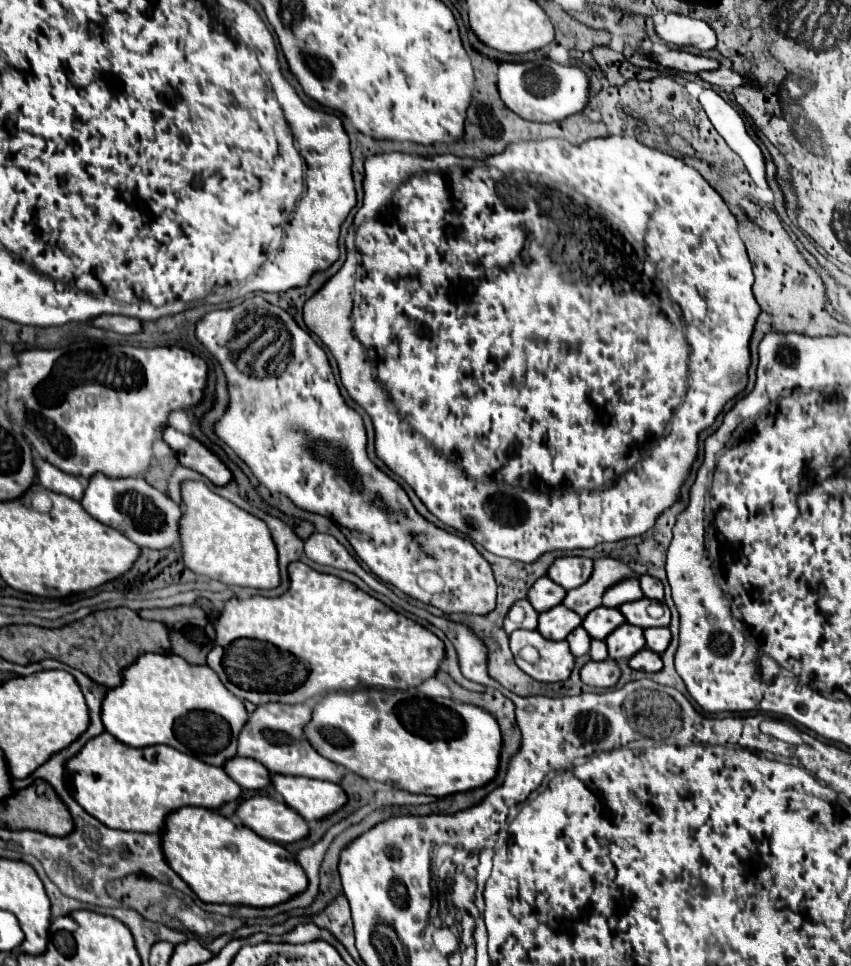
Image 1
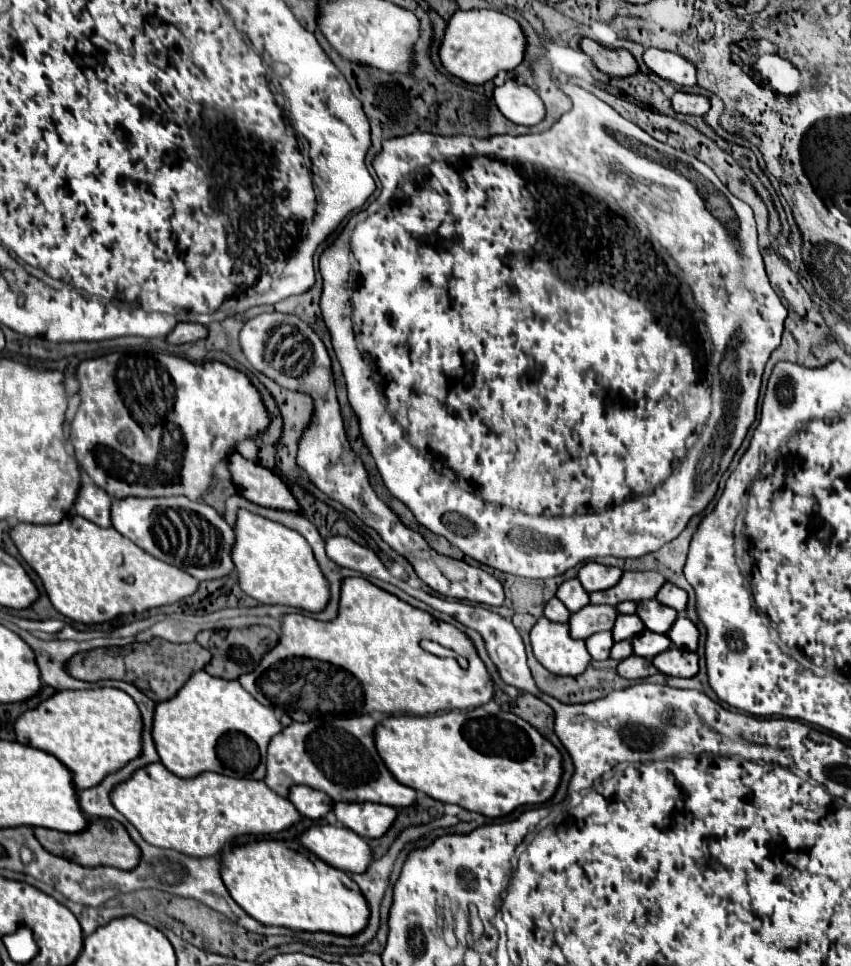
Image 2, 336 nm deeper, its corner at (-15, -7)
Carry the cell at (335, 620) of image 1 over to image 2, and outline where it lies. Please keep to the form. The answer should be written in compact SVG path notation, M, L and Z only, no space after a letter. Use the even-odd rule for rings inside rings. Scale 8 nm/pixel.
M347 577L341 581L341 601L339 601L339 613L333 621L317 621L317 619L311 619L311 617L305 617L305 615L299 615L299 613L293 613L293 615L283 615L283 625L281 625L281 637L277 641L277 645L267 651L263 655L263 659L259 661L257 669L255 671L249 671L245 675L239 677L239 683L261 703L261 705L267 705L271 709L277 709L285 715L289 715L293 721L331 721L331 719L337 719L337 717L351 717L351 715L361 715L361 713L373 713L373 711L379 711L379 713L387 713L387 715L393 715L393 713L407 713L407 715L431 715L431 713L437 713L437 711L455 711L455 709L467 709L467 707L479 707L483 703L487 703L491 697L493 697L493 683L491 683L491 677L483 665L483 661L479 659L473 643L469 641L469 637L465 633L461 633L457 627L445 623L445 621L439 621L435 617L431 617L429 613L421 611L421 609L415 609L411 607L409 603L401 601L399 597L375 587L373 583L369 583L367 579L363 577ZM423 639L431 639L443 647L449 647L449 649L455 649L459 655L463 655L467 661L469 661L469 667L463 669L457 659L441 659L441 657L435 657L427 651L421 649L421 641Z

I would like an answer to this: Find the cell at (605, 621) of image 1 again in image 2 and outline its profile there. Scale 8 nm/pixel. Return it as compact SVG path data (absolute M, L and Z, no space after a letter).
M619 613L611 633L613 633L615 641L625 641L625 639L631 639L633 635L637 635L643 629L645 629L645 625L637 615L621 615Z

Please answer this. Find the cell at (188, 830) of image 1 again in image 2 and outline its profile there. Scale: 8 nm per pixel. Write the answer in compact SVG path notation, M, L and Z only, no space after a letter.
M261 839L247 845L235 845L229 851L221 853L219 861L221 879L229 895L235 899L239 907L243 907L247 915L251 915L255 921L263 925L283 925L295 931L327 931L337 935L353 935L355 931L363 929L363 923L367 923L367 901L361 897L361 891L359 887L355 887L355 881L341 869L335 869L321 861L317 855L307 851L297 841Z

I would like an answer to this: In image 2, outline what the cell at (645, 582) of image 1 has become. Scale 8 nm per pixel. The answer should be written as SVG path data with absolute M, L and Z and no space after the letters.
M665 583L657 593L657 601L667 605L667 607L673 607L675 611L685 611L687 593L683 589L679 589L677 585L673 585L673 583Z

